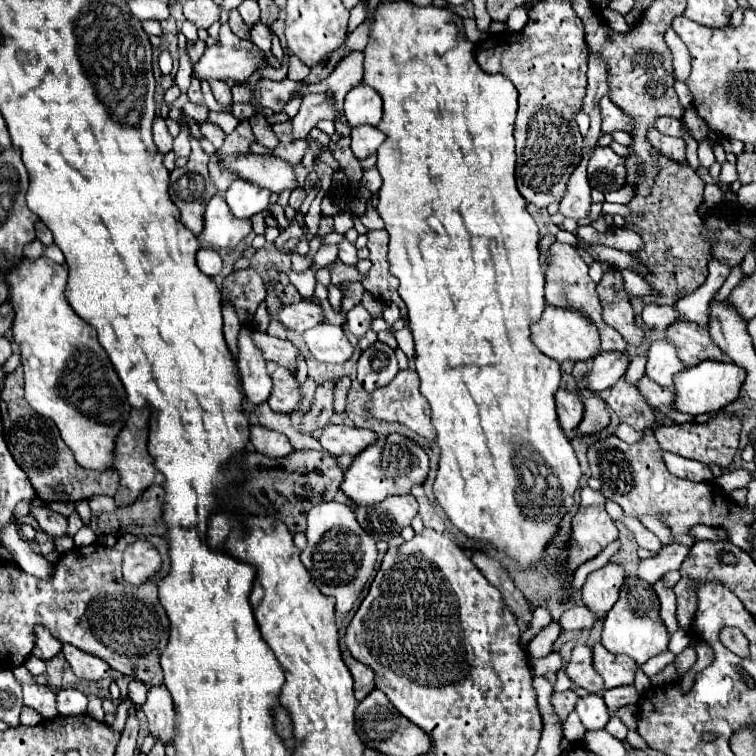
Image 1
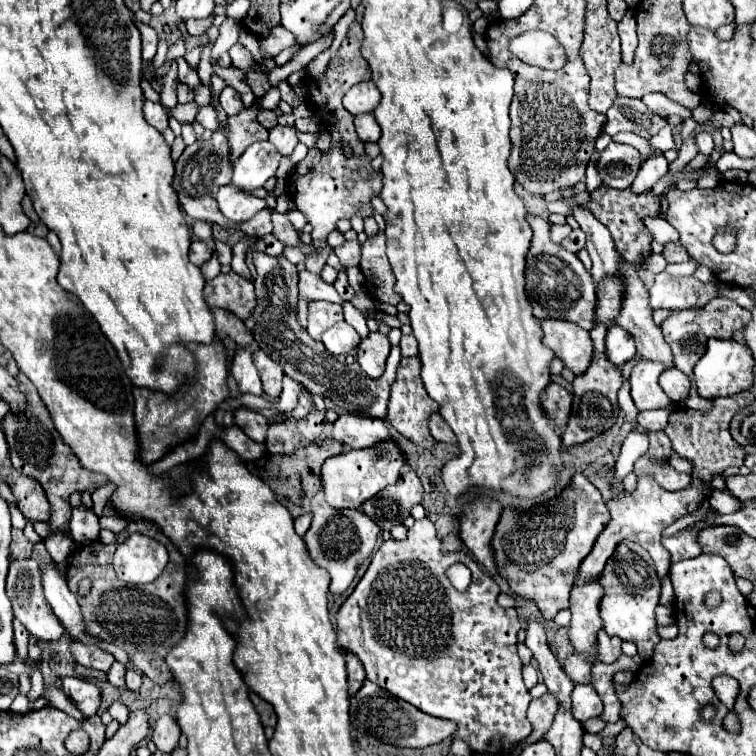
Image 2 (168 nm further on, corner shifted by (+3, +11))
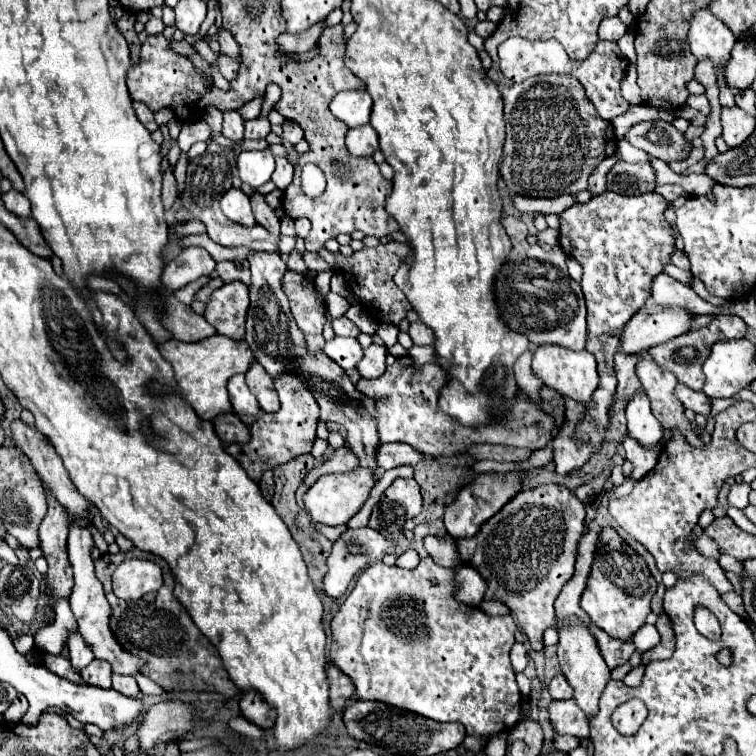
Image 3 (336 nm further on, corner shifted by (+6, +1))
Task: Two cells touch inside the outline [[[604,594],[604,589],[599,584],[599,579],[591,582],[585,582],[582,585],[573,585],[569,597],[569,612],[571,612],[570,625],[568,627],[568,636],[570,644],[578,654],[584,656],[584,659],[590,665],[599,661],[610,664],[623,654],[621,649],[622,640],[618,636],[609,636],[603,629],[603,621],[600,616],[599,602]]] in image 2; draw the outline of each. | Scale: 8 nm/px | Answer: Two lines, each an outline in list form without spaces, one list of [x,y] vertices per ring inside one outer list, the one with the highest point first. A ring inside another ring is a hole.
[[[597,578],[582,585],[573,585],[569,597],[571,620],[567,632],[570,644],[590,665],[600,661],[597,655],[597,636],[599,630],[603,629],[599,609],[603,594],[604,589]]]
[[[600,629],[597,636],[597,655],[600,661],[610,664],[623,654],[622,640],[618,636],[609,636],[604,629]]]

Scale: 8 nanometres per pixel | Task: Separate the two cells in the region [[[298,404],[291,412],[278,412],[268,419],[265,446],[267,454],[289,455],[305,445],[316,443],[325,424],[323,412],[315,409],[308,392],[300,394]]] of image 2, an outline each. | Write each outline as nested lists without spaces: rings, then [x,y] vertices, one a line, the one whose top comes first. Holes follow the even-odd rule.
[[[308,392],[300,394],[298,404],[291,412],[278,412],[273,418],[268,419],[269,425],[285,420],[300,420],[308,416],[309,412],[315,409],[314,400]]]
[[[314,409],[300,420],[285,420],[269,425],[265,446],[267,454],[289,455],[305,445],[316,443],[325,424],[323,412]]]

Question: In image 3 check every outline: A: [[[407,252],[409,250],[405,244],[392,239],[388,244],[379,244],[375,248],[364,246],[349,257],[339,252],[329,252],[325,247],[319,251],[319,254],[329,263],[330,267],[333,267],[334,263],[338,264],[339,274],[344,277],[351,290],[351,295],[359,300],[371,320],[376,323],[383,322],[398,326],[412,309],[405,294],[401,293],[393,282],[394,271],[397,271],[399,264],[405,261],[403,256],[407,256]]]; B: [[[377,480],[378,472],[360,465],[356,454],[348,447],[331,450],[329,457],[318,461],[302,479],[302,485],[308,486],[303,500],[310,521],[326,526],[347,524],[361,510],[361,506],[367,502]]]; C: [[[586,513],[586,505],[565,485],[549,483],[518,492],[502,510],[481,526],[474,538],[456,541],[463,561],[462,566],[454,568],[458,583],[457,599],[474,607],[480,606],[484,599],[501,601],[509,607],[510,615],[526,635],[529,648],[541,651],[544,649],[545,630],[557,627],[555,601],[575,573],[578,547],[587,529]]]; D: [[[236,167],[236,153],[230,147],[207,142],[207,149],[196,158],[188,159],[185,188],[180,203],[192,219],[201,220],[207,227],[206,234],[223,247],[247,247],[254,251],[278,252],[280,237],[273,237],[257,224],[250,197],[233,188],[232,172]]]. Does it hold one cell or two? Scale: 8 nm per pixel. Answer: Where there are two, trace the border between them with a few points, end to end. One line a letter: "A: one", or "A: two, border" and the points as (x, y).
A: one
B: two, border (359, 465), (345, 471), (323, 473), (308, 487)
C: two, border (463, 565), (470, 565), (483, 578), (486, 584), (485, 598)
D: two, border (232, 187), (220, 198), (221, 212), (237, 224), (256, 224)

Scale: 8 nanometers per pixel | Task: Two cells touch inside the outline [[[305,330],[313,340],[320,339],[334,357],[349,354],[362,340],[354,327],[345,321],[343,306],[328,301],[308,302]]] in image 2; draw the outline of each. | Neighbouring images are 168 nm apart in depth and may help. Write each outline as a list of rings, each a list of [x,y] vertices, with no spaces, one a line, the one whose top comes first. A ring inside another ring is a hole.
[[[326,301],[308,302],[307,328],[309,336],[318,340],[323,332],[340,321],[345,321],[341,304]]]
[[[340,321],[326,329],[319,339],[326,350],[335,357],[347,355],[352,349],[356,349],[362,337],[348,322]]]

